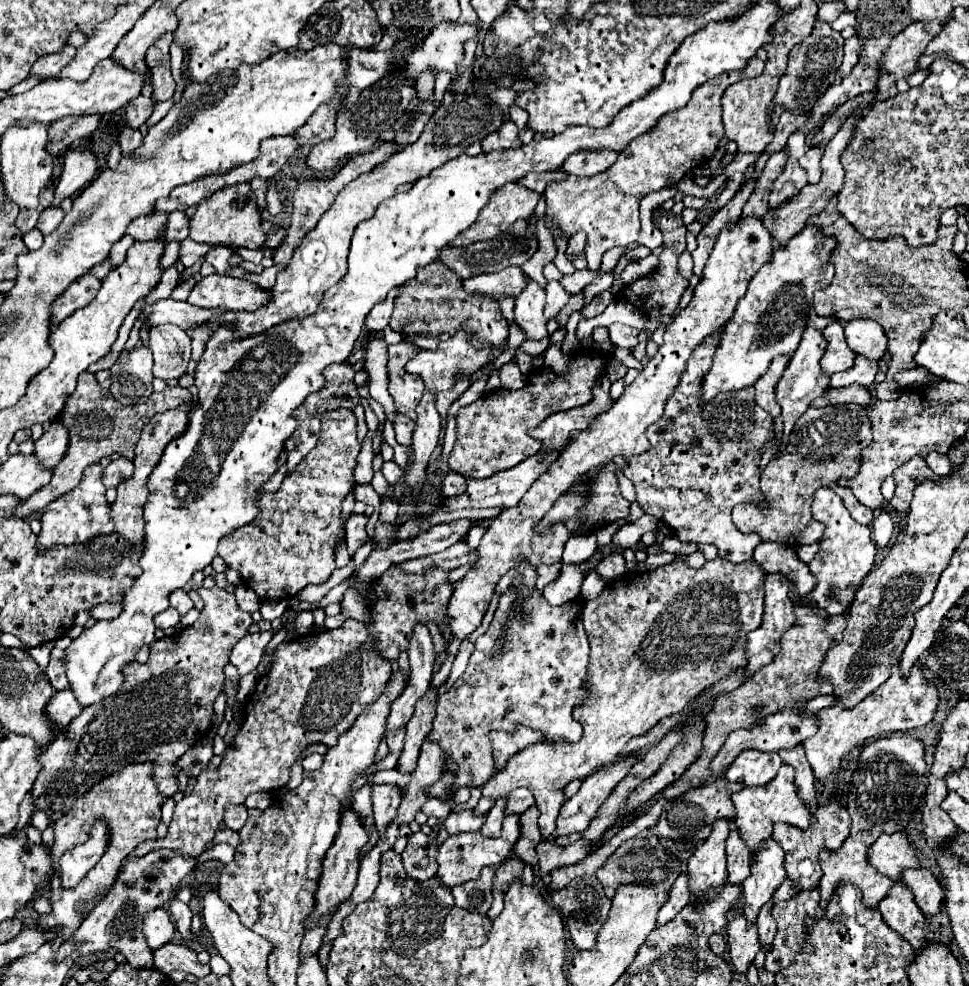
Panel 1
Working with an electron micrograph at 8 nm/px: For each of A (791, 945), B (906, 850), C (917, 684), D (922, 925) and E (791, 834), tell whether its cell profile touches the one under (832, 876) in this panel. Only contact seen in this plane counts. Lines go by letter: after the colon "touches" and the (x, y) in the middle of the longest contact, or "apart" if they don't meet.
A: touches (819, 899)
B: touches (872, 864)
C: touches (884, 736)
D: touches (885, 895)
E: touches (837, 847)

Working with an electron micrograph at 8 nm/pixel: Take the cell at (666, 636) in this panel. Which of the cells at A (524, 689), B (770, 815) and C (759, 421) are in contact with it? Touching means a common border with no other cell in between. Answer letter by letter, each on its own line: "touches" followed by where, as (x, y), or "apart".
A: touches (585, 686)
B: apart
C: touches (733, 561)

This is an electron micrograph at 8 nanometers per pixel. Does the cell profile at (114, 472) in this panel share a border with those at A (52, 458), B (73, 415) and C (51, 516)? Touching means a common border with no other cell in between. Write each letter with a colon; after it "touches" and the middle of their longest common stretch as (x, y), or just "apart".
A: apart
B: touches (125, 457)
C: touches (102, 480)

